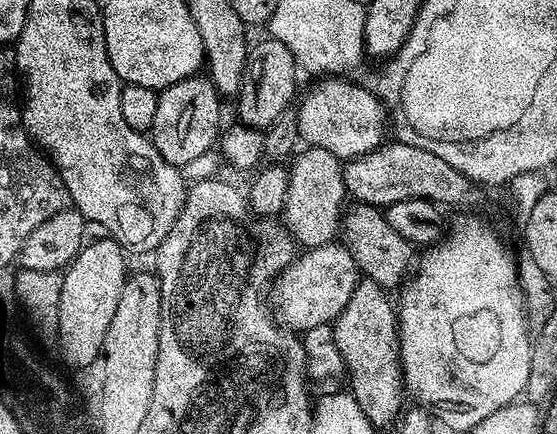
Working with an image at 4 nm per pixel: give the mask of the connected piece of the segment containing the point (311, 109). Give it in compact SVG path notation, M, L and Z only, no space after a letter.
M319 79L297 105L298 140L307 147L321 147L346 163L384 144L389 133L389 113L378 96L347 79Z

